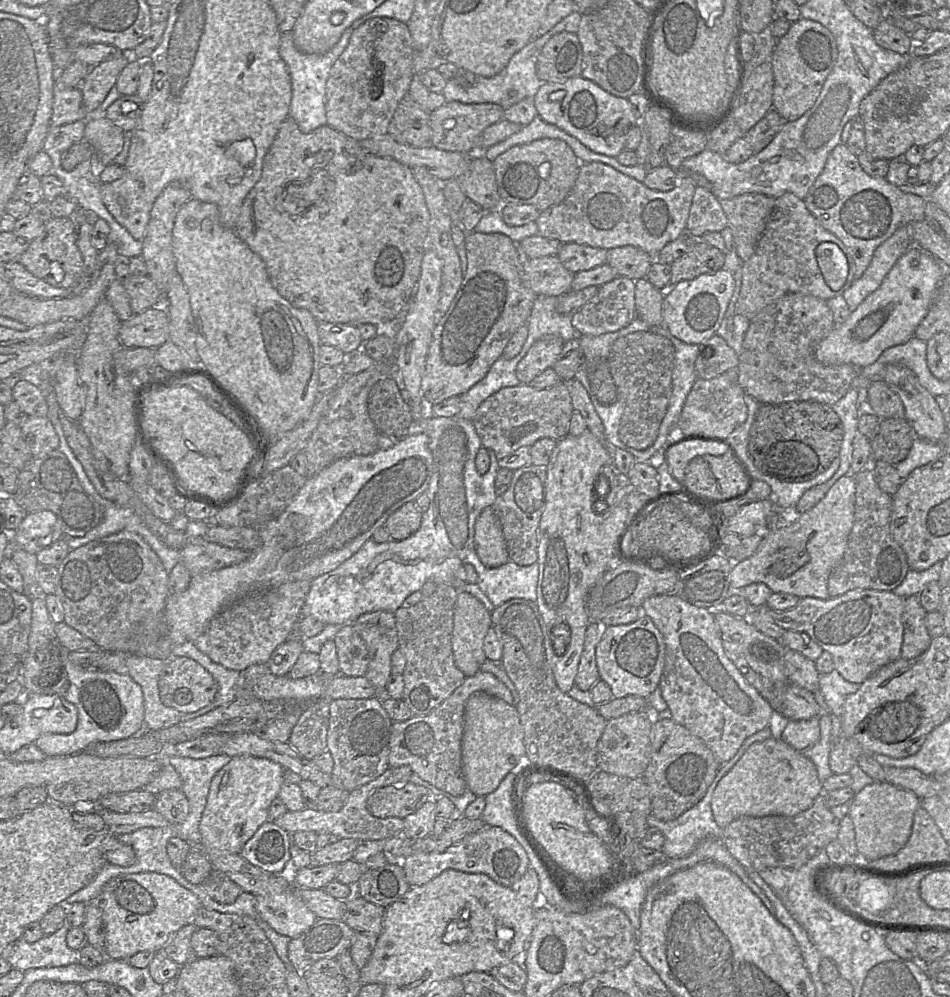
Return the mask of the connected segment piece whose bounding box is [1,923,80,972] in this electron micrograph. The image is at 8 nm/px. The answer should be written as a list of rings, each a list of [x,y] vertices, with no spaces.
[[[65,923],[50,935],[44,935],[36,942],[29,943],[18,939],[10,943],[1,957],[10,963],[13,969],[27,971],[31,968],[66,966],[78,963],[79,950],[68,947],[66,936],[71,927]]]

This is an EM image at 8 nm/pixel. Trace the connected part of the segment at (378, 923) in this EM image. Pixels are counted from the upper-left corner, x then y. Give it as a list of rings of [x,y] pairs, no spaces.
[[[355,894],[345,902],[346,912],[342,921],[350,928],[356,932],[372,932],[376,935],[381,932],[385,908]]]

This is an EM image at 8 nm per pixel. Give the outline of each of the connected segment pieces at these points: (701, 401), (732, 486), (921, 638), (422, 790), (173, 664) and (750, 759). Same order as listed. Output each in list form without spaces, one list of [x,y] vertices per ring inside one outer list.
[[[697,378],[678,419],[678,428],[682,429],[685,436],[697,436],[726,443],[730,434],[747,419],[745,390],[739,384],[715,391],[700,387],[701,380]]]
[[[731,448],[720,456],[712,454],[695,456],[686,468],[684,497],[695,505],[711,511],[730,510],[743,505],[734,499],[747,492],[751,480]]]
[[[920,595],[905,598],[902,621],[904,625],[901,657],[913,658],[925,652],[932,641],[926,626],[927,611],[921,604]]]
[[[408,781],[372,791],[367,799],[367,809],[376,818],[404,820],[429,799],[435,799],[435,796],[427,787]]]
[[[176,656],[166,661],[158,681],[161,701],[183,713],[213,703],[218,685],[214,676],[196,660]]]
[[[781,739],[755,743],[719,781],[714,789],[711,809],[723,830],[740,817],[794,817],[808,810],[823,794],[816,767],[803,753]]]

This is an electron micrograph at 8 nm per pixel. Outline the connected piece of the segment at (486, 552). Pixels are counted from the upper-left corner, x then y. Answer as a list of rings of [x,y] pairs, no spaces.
[[[493,507],[483,509],[476,519],[474,546],[486,567],[498,568],[509,561],[502,528]]]

